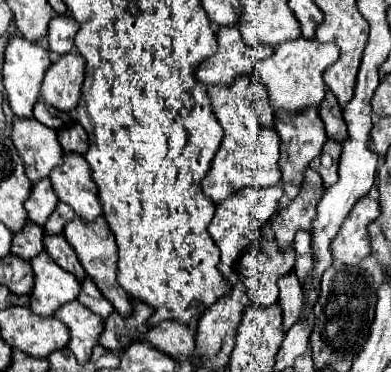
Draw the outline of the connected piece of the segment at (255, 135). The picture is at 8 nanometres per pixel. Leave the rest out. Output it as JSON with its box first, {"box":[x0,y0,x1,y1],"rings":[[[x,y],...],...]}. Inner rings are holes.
{"box":[201,76,281,203],"rings":[[[241,76],[235,80],[231,87],[211,86],[207,89],[209,99],[211,99],[211,109],[225,133],[223,143],[211,163],[211,169],[201,183],[203,193],[213,203],[221,203],[223,199],[227,199],[233,193],[239,193],[251,185],[273,187],[281,181],[281,175],[279,175],[281,139],[275,129],[267,129],[267,127],[259,125],[259,121],[251,109],[251,103],[245,101],[250,86],[250,77]]]}

